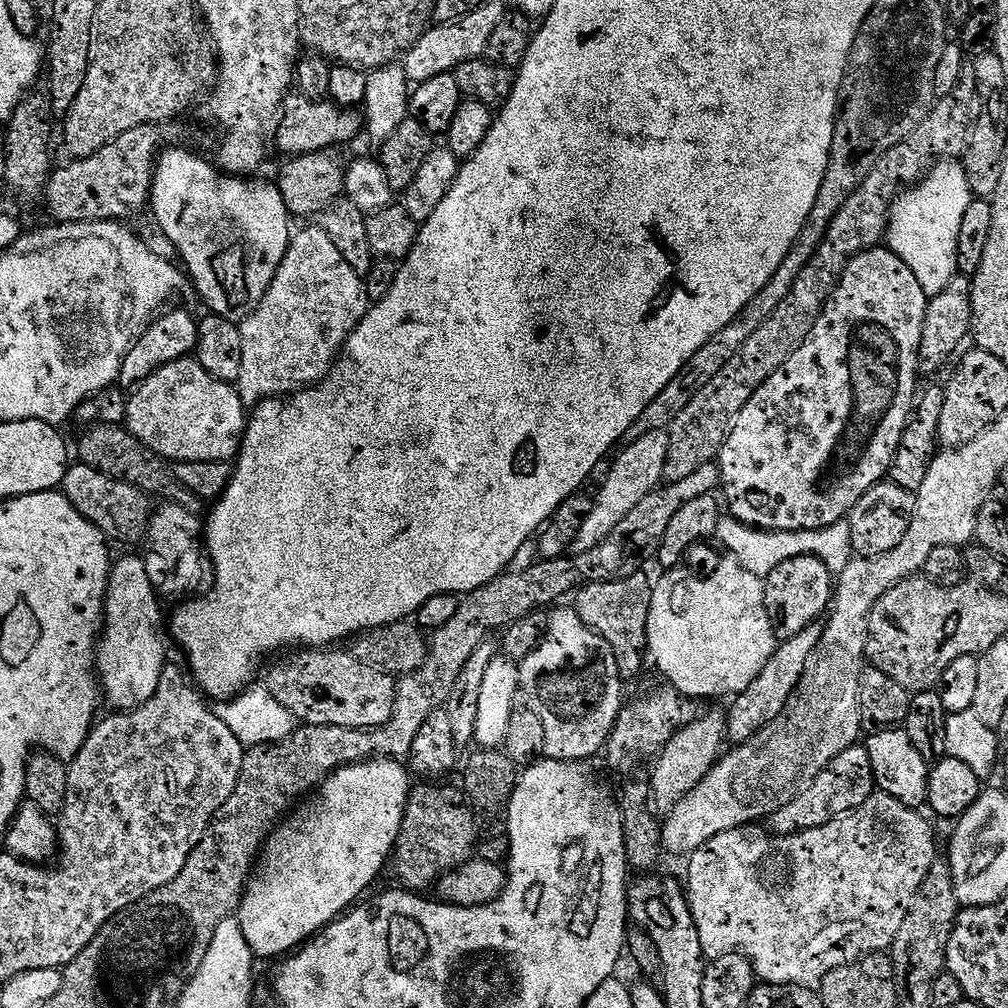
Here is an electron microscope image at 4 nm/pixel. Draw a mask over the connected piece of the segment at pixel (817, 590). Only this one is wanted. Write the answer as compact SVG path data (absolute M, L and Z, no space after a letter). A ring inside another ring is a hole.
M799 556L798 558L790 558L786 562L782 562L779 564L776 568L773 568L771 572L767 573L763 577L764 580L764 612L762 608L762 616L763 619L766 621L768 619L768 624L770 627L772 627L772 632L774 635L777 636L777 641L783 642L783 641L791 641L806 624L810 623L812 619L815 618L815 616L820 616L824 612L824 607L827 606L827 604L830 604L830 584L827 584L828 580L828 572L823 563L821 561L817 560L815 556Z

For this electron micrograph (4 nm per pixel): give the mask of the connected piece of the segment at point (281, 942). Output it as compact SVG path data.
M372 758L367 762L343 765L323 777L319 787L299 805L301 808L296 816L289 815L265 839L244 895L234 912L246 946L256 958L283 957L299 949L305 941L327 928L361 899L359 896L367 890L380 868L382 856L384 854L385 857L390 842L390 833L402 809L408 804L407 775L405 765L392 758Z

